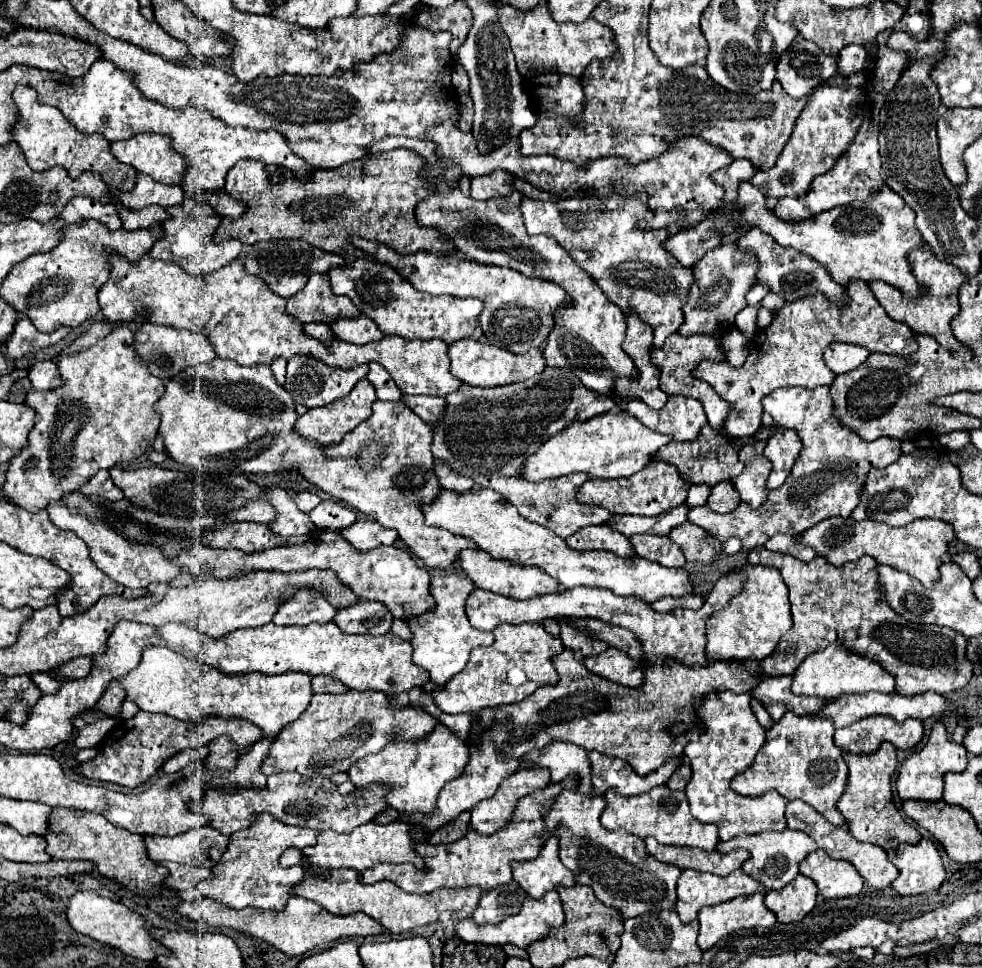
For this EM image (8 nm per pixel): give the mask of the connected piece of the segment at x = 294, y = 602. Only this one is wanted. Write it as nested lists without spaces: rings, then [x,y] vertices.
[[[298,591],[290,601],[282,603],[272,619],[276,625],[308,625],[312,621],[328,623],[338,611],[324,601],[320,593]]]

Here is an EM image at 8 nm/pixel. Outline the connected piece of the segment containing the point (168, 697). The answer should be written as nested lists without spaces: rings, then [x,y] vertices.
[[[146,647],[142,651],[140,665],[120,679],[126,699],[136,703],[142,711],[166,713],[182,721],[202,721],[206,715],[220,715],[248,719],[262,729],[264,739],[274,739],[278,731],[300,717],[312,699],[312,677],[290,671],[284,675],[228,675],[220,669],[182,657],[180,653],[166,647]]]

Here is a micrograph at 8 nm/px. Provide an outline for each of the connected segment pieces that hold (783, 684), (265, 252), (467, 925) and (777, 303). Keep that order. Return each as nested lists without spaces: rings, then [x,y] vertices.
[[[764,677],[758,687],[754,687],[752,697],[760,699],[760,703],[770,709],[772,721],[780,721],[784,713],[792,711],[796,715],[808,715],[824,707],[824,699],[808,699],[798,697],[790,691],[792,677]]]
[[[282,239],[282,241],[256,243],[248,247],[244,265],[248,273],[262,277],[272,287],[272,291],[276,291],[282,297],[292,297],[296,291],[300,291],[306,285],[312,273],[326,273],[332,265],[346,265],[346,259],[336,253],[328,253],[324,249],[312,247],[310,243],[300,239]]]
[[[548,891],[548,895],[544,895],[544,899],[528,899],[524,901],[524,907],[520,913],[504,919],[504,923],[498,925],[476,925],[472,923],[472,919],[462,919],[454,925],[454,933],[456,937],[464,939],[464,943],[496,943],[496,945],[506,945],[512,943],[520,949],[526,949],[532,941],[542,939],[548,929],[552,927],[560,927],[560,923],[564,921],[564,913],[562,913],[562,905],[560,905],[560,897],[556,891]]]
[[[768,293],[768,295],[762,299],[762,307],[770,309],[772,313],[776,313],[778,309],[782,309],[782,305],[784,305],[784,299],[780,299],[776,293]]]

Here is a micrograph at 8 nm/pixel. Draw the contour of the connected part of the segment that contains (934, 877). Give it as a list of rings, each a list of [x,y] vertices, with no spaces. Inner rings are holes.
[[[922,837],[916,845],[900,845],[890,851],[888,857],[900,871],[892,883],[894,891],[900,895],[920,895],[934,891],[946,877],[940,853],[934,841],[928,837]]]

